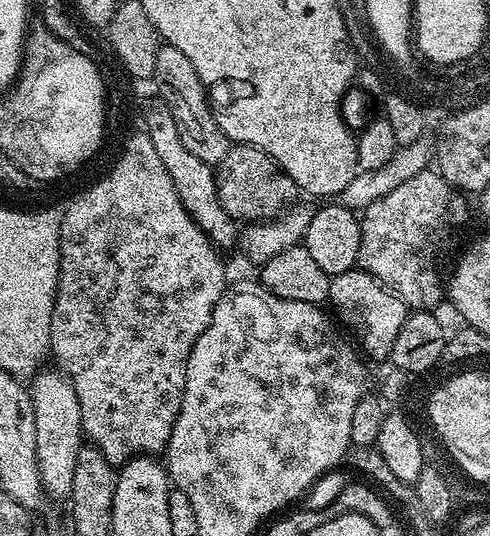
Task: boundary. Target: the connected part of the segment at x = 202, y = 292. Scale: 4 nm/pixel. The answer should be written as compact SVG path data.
M137 132L133 142L108 181L101 182L97 189L85 188L82 194L74 199L71 208L67 208L67 216L63 219L61 232L61 263L57 277L57 295L53 301L51 312L51 328L49 329L49 345L52 357L57 357L56 365L62 374L69 377L69 383L75 388L75 396L79 396L79 412L84 437L96 446L103 456L112 464L124 464L130 458L157 456L164 451L171 440L171 428L175 428L175 420L179 416L179 408L183 400L183 388L187 380L187 360L191 356L191 348L195 348L195 340L203 336L207 324L211 324L211 316L215 312L215 304L224 296L227 289L225 282L225 262L220 258L218 247L203 233L199 224L191 220L187 208L183 208L183 200L179 200L179 192L175 192L175 184L171 184L171 176L167 176L167 168L163 168L163 160L155 153L151 140L144 132Z

